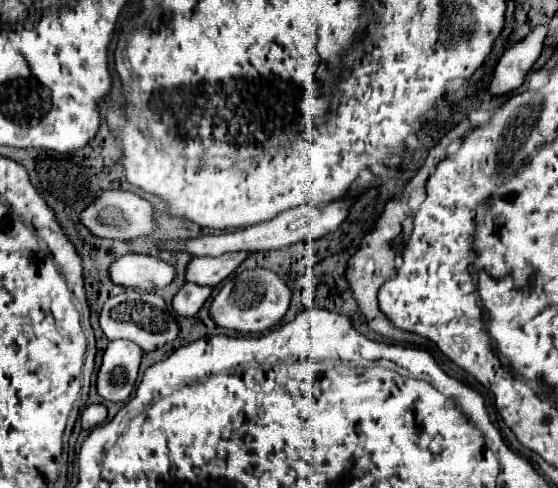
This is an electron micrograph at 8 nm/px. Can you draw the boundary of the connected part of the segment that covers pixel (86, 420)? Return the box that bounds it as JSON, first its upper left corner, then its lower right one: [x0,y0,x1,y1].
[81,405,107,429]

